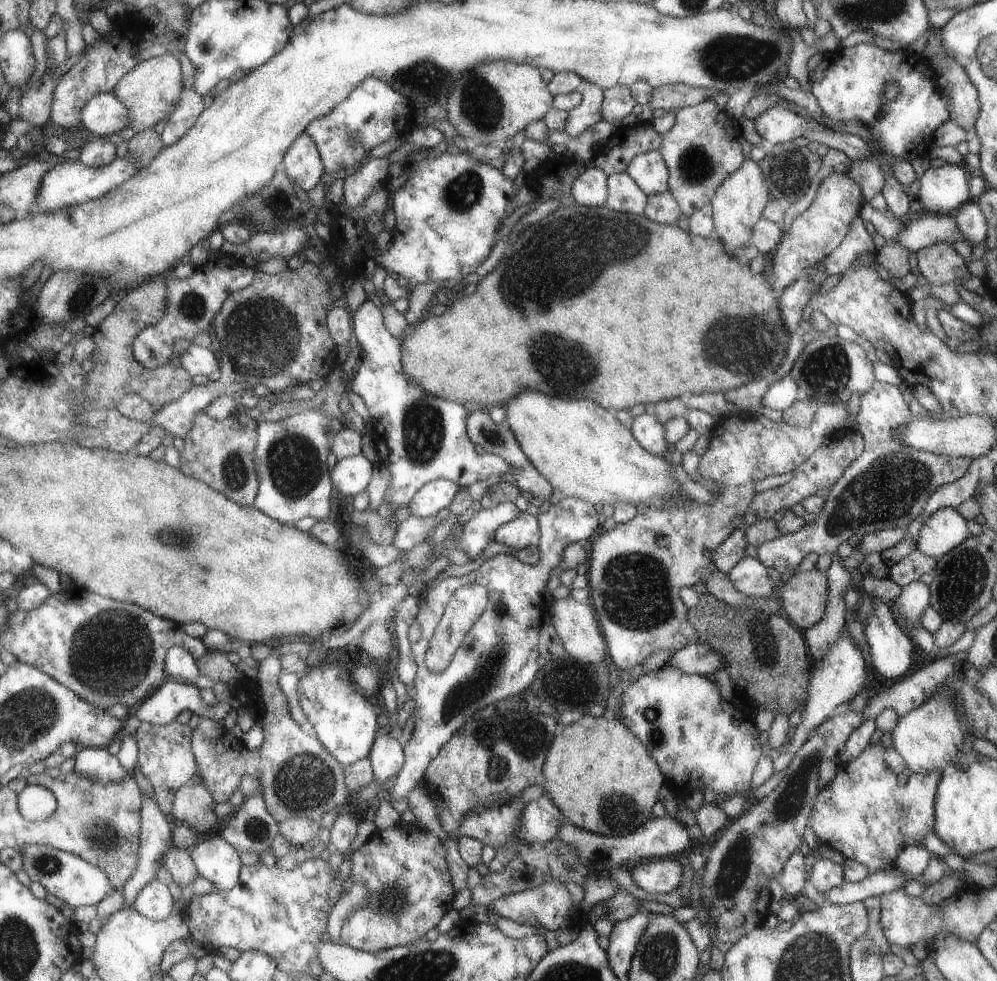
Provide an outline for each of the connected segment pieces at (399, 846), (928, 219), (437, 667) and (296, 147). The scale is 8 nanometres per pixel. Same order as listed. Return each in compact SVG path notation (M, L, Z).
M409 818L402 819L381 832L375 830L366 843L351 850L346 858L351 860L352 883L363 884L370 893L367 906L351 912L342 924L341 945L374 953L397 945L417 942L423 939L426 932L435 928L443 920L443 916L452 909L456 888L450 872L450 863L447 862L447 850L435 834L431 834Z
M932 213L931 216L920 214L908 219L907 226L897 234L895 242L913 253L935 242L963 242L963 236L955 224L953 213Z
M471 584L459 589L457 593L451 597L447 608L438 624L434 637L431 639L430 648L426 655L425 664L433 674L441 674L451 664L457 650L461 648L461 644L467 636L467 632L479 620L479 615L483 612L487 604L487 588L479 584Z
M306 132L290 146L280 168L305 192L327 178L319 148Z

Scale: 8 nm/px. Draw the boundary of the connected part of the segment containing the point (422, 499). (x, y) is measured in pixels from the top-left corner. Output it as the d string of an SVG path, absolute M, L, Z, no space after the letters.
M434 480L423 486L413 498L410 508L410 515L416 517L435 517L444 514L445 509L455 500L461 485L452 480Z

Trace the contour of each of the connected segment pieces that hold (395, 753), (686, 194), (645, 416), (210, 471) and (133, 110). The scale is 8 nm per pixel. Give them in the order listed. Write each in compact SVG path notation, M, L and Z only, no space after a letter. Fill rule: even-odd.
M390 733L379 734L375 740L369 760L374 766L377 782L387 782L391 776L401 772L406 756L401 742Z
M712 99L700 102L696 105L687 105L674 111L674 123L665 134L660 134L661 144L656 148L668 170L667 186L668 192L681 212L685 216L693 214L699 207L710 202L710 198L719 184L731 176L745 162L740 143L743 141L740 136L740 126L737 120L731 118L724 109L717 106Z
M646 412L633 418L629 432L645 452L664 456L670 450L665 442L663 425L652 412Z
M199 412L194 418L193 428L184 438L184 448L180 451L181 462L179 468L183 474L202 480L215 486L217 490L221 490L223 494L227 494L231 500L239 502L239 504L251 504L253 506L255 499L259 494L260 480L258 476L257 466L255 466L255 449L258 445L258 423L247 413L237 413L235 416L226 418L225 420L213 420L204 412Z
M166 52L162 55L144 60L129 74L126 74L119 84L112 90L113 94L127 106L130 128L136 133L154 128L154 126L175 112L175 106L179 104L179 98L183 94L183 72L181 62L173 54Z

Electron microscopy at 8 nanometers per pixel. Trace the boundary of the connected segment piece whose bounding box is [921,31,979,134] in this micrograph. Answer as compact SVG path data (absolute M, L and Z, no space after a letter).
M935 31L927 39L921 56L927 61L933 70L936 70L937 77L945 79L945 88L949 90L950 101L946 106L947 118L951 118L957 126L965 128L965 132L973 132L975 118L979 112L977 92L971 81L965 76L963 68L943 50L941 38Z

